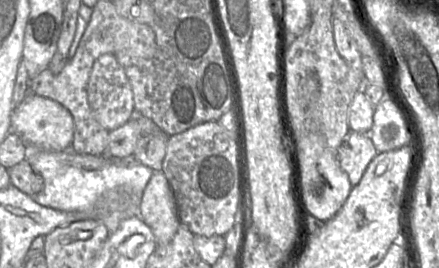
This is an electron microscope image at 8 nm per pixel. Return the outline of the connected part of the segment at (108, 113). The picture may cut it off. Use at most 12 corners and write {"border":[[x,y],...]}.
{"border":[[111,53],[94,62],[87,97],[108,131],[135,115],[130,81]]}

